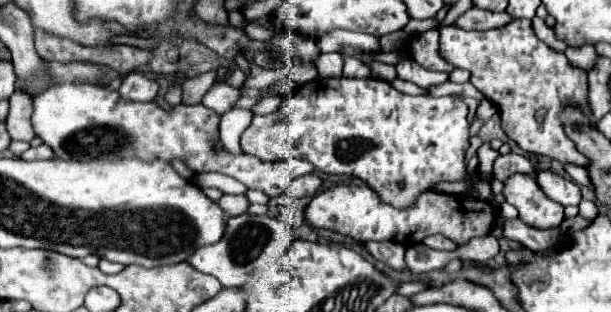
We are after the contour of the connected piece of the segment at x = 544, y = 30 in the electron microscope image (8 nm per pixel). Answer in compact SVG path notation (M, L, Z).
M533 18L533 30L535 30L535 36L537 36L541 42L545 42L551 50L555 50L555 52L565 52L567 46L563 46L563 42L555 40L553 27L545 24L541 18Z

